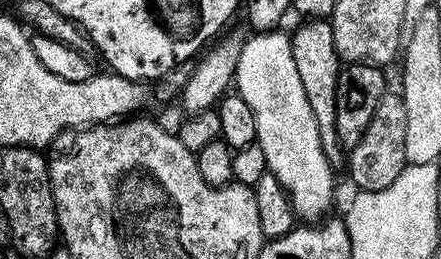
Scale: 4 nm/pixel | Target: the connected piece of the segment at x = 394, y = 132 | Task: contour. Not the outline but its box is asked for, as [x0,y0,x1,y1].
[347,91,407,193]

